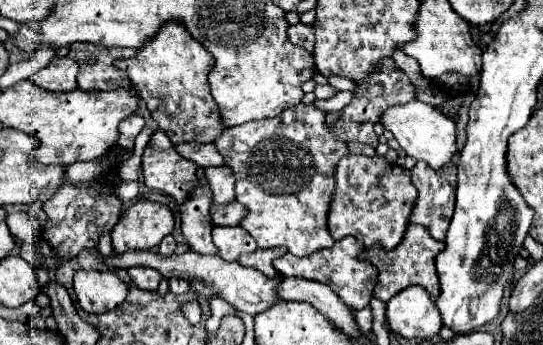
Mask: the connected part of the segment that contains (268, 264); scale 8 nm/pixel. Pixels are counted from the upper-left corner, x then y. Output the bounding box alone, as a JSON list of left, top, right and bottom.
[238,247,286,277]

